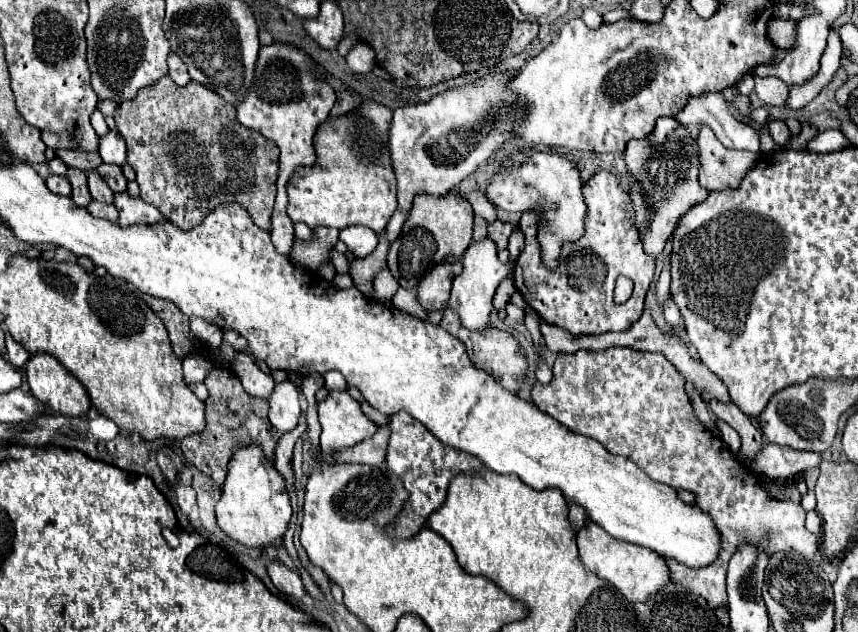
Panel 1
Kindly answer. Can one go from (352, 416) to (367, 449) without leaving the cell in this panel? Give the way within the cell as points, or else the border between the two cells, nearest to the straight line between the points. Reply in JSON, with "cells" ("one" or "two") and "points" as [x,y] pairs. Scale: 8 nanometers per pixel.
{"cells":"two","points":[[326,456],[334,455],[340,450],[347,450],[359,444],[362,440],[371,438],[380,427]]}

